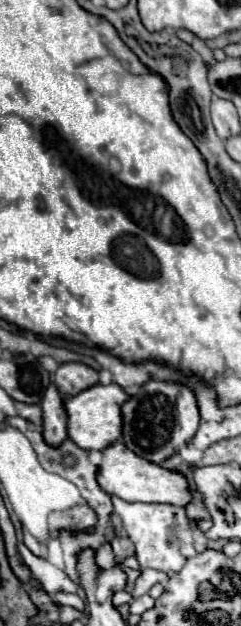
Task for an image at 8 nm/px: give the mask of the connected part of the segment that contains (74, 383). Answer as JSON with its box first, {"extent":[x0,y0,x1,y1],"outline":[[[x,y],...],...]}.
{"extent":[53,362,99,396],"outline":[[[81,362],[61,364],[53,376],[53,384],[57,386],[57,390],[63,396],[75,396],[81,390],[85,390],[97,382],[99,382],[97,372]]]}

